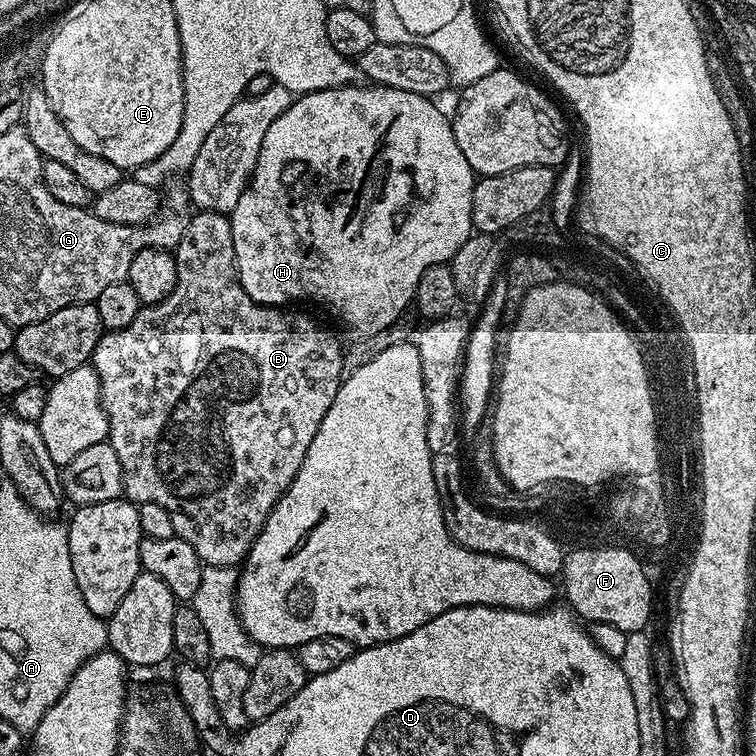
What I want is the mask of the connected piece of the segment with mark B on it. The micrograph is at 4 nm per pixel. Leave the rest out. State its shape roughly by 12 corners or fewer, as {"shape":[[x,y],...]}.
{"shape":[[197,211],[90,363],[123,495],[236,568],[345,349]]}

